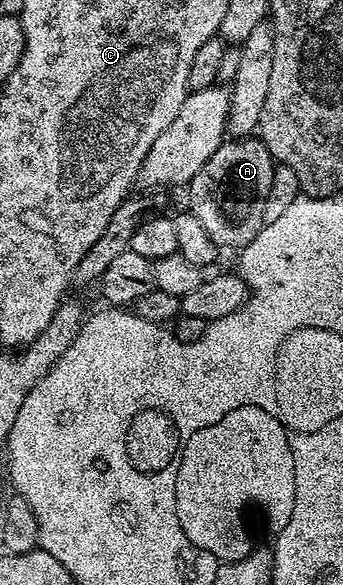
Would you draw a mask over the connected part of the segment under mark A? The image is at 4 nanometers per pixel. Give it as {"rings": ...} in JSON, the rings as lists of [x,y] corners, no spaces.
{"rings":[[[260,137],[233,138],[222,142],[215,156],[211,156],[211,160],[207,160],[207,164],[203,164],[203,168],[199,168],[199,172],[195,172],[188,182],[188,213],[193,214],[203,228],[207,228],[217,247],[240,248],[255,240],[266,223],[263,208],[267,208],[274,165],[271,152],[267,152]]]}

